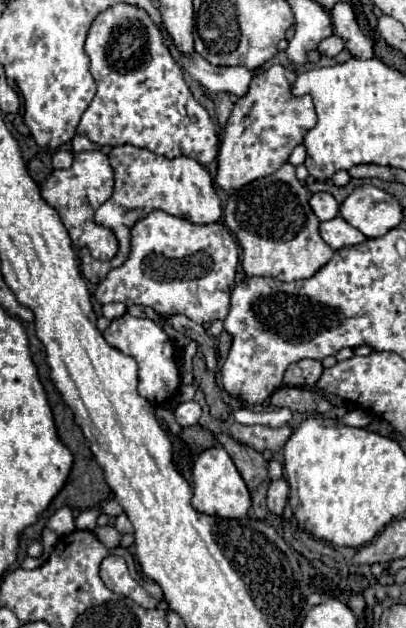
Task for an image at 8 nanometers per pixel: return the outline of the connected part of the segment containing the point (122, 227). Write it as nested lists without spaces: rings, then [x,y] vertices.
[[[121,145],[113,147],[109,153],[111,167],[115,171],[115,191],[113,195],[95,211],[95,223],[107,227],[117,237],[119,249],[117,255],[109,261],[97,261],[91,257],[89,249],[79,251],[81,259],[81,271],[85,279],[89,279],[93,285],[105,279],[105,275],[121,267],[129,255],[129,231],[131,227],[145,215],[149,215],[153,209],[163,209],[175,217],[183,217],[191,223],[215,223],[221,219],[221,199],[217,193],[217,187],[209,175],[209,171],[191,157],[161,157],[149,149],[139,149],[133,145]]]

